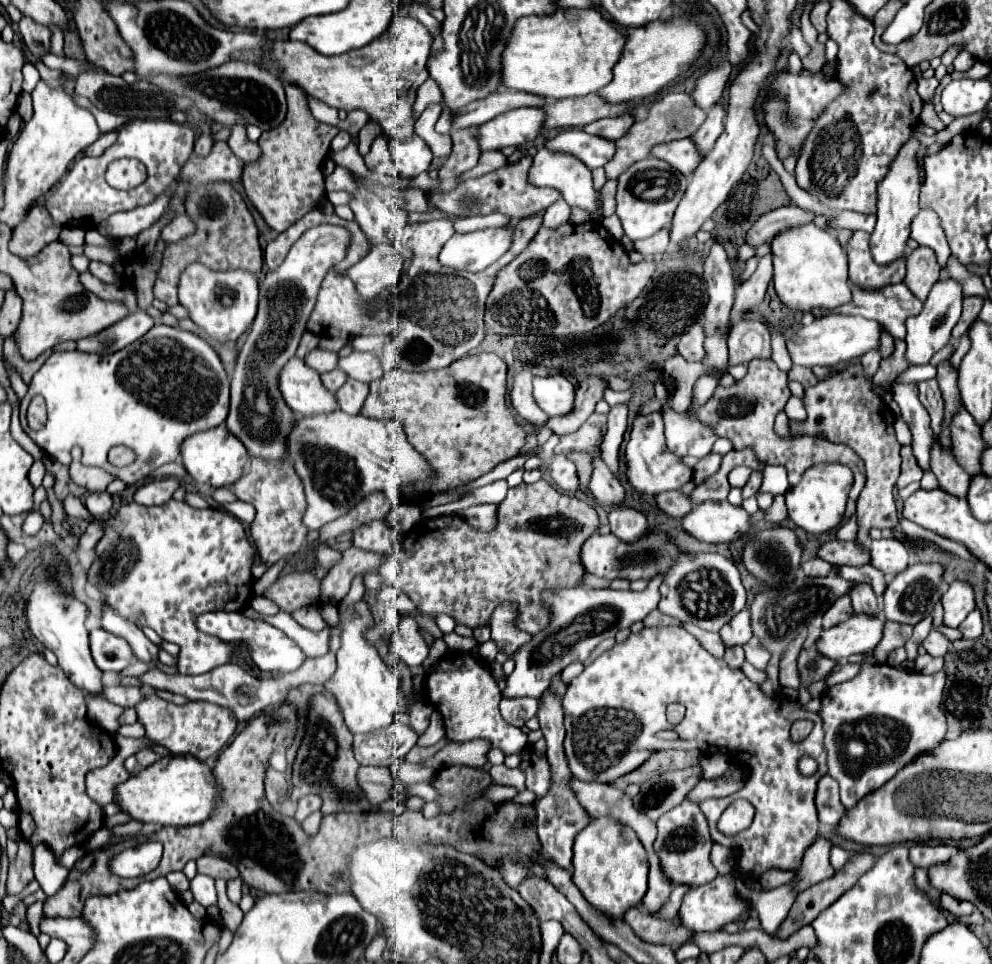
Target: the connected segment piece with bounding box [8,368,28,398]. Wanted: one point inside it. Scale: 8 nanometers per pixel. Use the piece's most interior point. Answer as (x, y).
(16, 382)

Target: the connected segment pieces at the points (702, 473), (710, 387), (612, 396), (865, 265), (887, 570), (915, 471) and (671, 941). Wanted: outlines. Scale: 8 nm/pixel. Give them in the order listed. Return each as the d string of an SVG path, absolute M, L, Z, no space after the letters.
M708 454L694 466L694 484L700 484L708 476L714 476L720 470L720 454Z
M702 376L694 386L694 398L698 400L698 404L704 404L712 396L716 386L718 386L718 378L716 376Z
M608 390L608 392L604 394L604 400L606 400L610 406L616 406L616 404L628 404L634 396L636 396L636 390L626 390L626 392Z
M856 230L852 240L846 244L850 280L854 284L870 286L870 288L882 288L886 284L902 282L904 274L906 274L904 258L896 260L894 264L888 264L888 266L878 266L870 256L868 240L870 240L870 234Z
M892 536L872 540L870 542L870 564L878 568L880 572L884 572L886 576L894 576L908 566L908 548Z
M902 446L902 472L898 478L898 488L906 488L910 482L920 482L922 468L916 464L910 446Z
M638 906L630 908L624 914L624 922L636 932L636 936L640 936L642 940L646 940L650 944L680 946L680 944L692 942L692 936L696 934L688 928L682 928L682 924L652 918L646 910L642 910Z

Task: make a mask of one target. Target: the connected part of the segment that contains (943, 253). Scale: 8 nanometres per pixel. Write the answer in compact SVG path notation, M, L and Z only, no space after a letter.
M920 210L920 214L914 218L912 238L920 246L928 246L936 252L938 264L942 268L942 278L948 278L946 276L946 264L948 264L948 258L950 258L950 248L948 248L944 230L940 228L940 220L932 210Z

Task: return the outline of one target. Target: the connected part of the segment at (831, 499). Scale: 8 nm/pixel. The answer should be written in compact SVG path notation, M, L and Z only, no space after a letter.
M816 464L816 468L808 468L804 472L800 484L786 492L786 506L792 524L804 528L806 532L820 534L840 524L848 492L854 484L854 476L850 468L844 468L842 464Z

